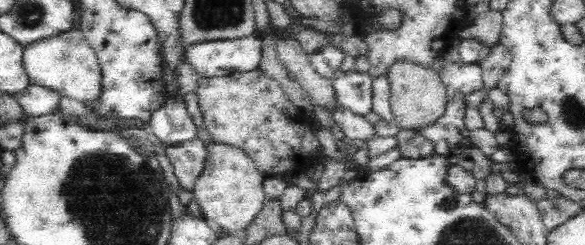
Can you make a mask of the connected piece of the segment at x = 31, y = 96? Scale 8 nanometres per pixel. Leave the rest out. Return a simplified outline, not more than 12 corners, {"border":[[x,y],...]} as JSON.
{"border":[[37,85],[18,96],[25,118],[59,110],[60,94]]}

